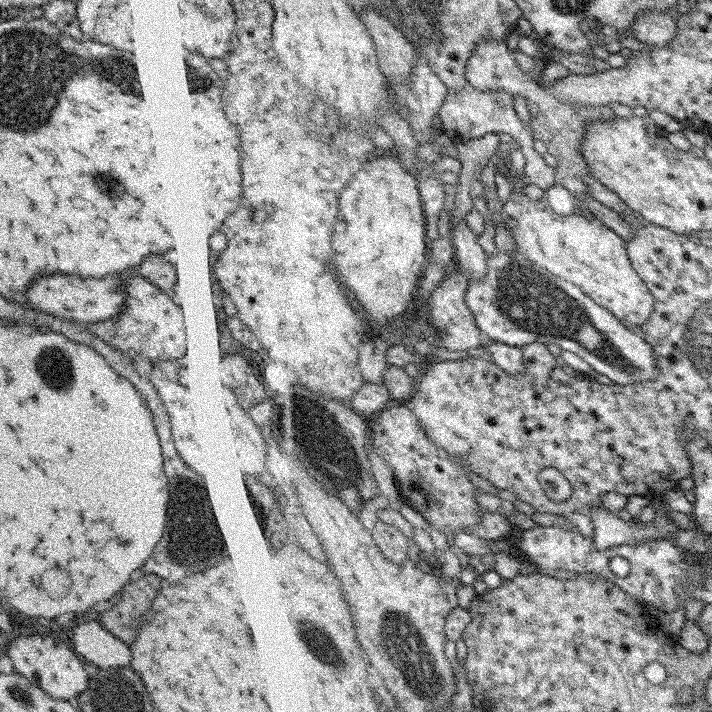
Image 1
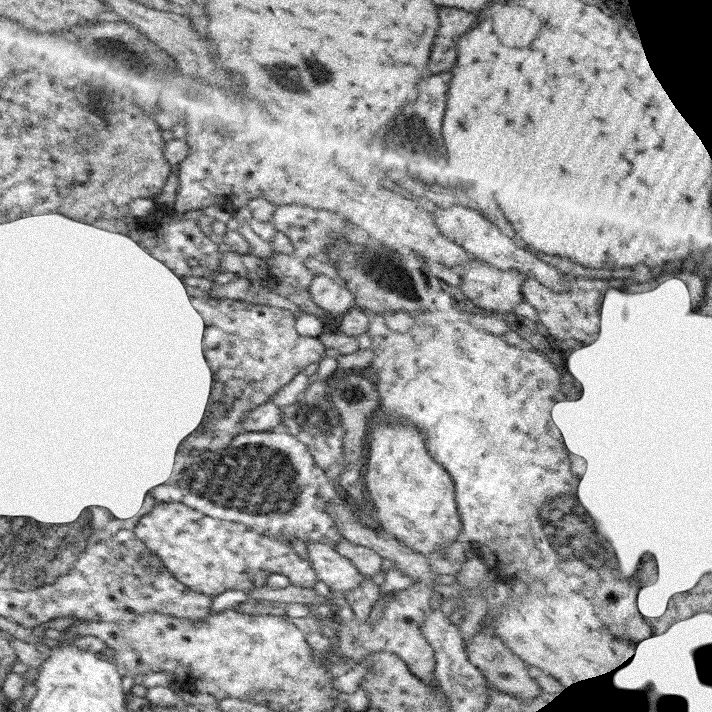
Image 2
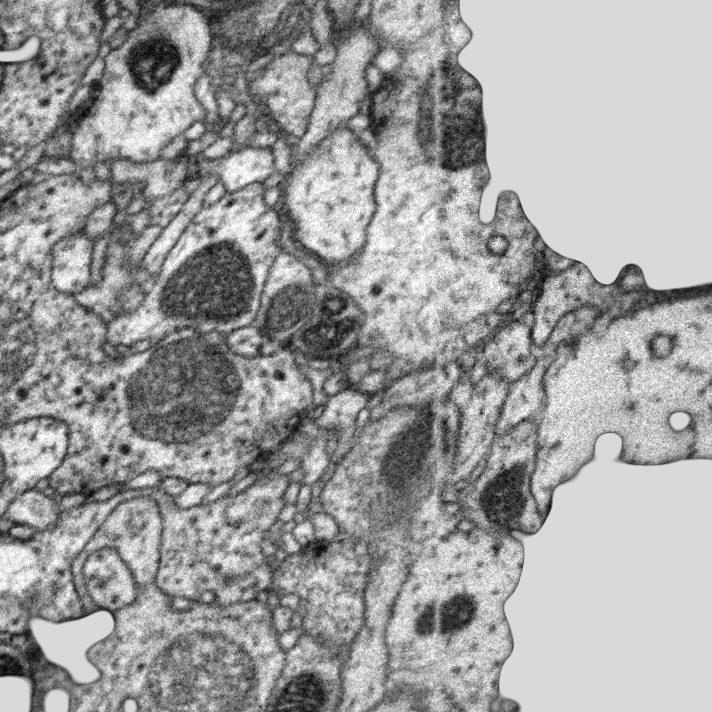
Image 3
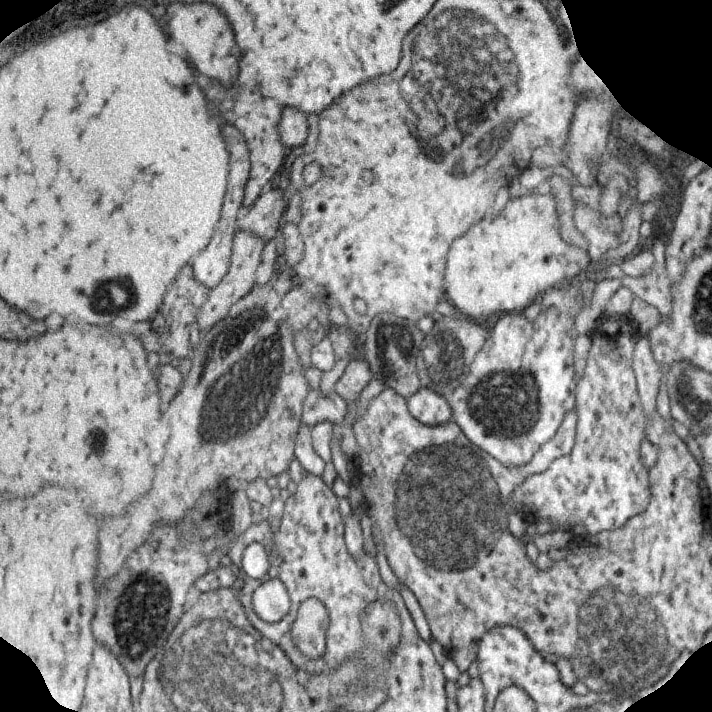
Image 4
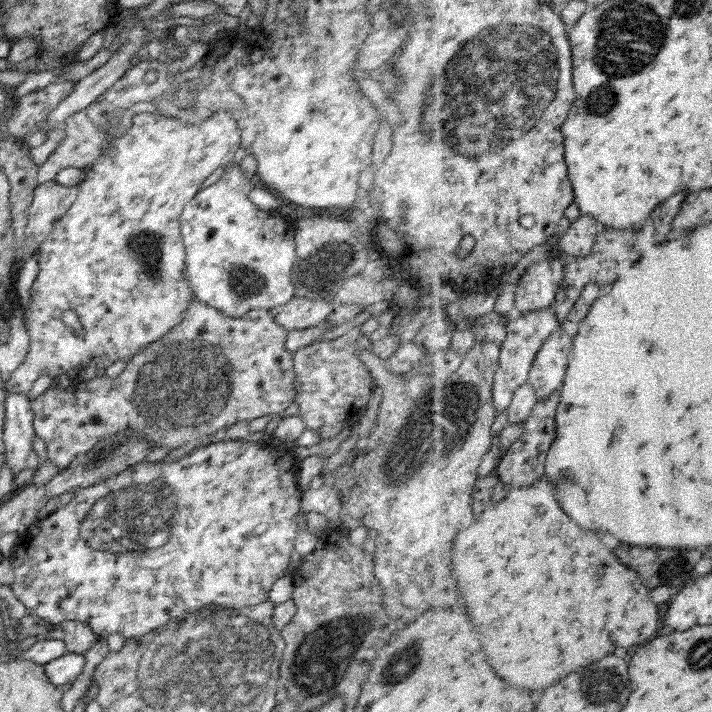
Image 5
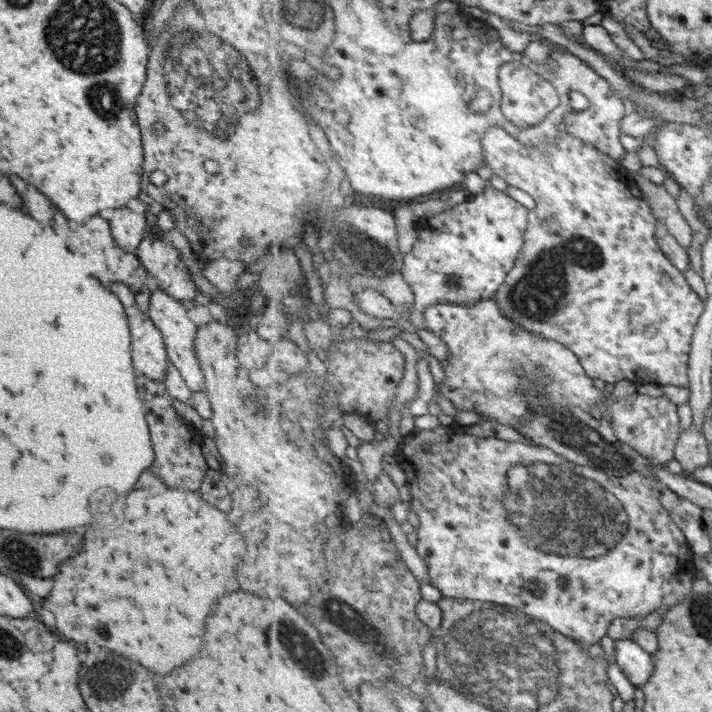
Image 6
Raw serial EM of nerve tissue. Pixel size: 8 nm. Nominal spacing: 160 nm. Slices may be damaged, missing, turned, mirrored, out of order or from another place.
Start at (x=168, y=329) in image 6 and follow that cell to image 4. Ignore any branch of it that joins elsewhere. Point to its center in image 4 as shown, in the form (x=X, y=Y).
(x=239, y=279)

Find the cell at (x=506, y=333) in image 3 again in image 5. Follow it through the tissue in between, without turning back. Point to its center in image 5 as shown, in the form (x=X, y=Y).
(x=536, y=290)

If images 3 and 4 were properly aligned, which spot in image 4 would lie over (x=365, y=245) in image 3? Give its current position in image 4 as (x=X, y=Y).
(x=431, y=274)

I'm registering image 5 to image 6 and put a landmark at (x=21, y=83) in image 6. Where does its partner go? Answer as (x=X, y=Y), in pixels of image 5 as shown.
(x=690, y=83)

